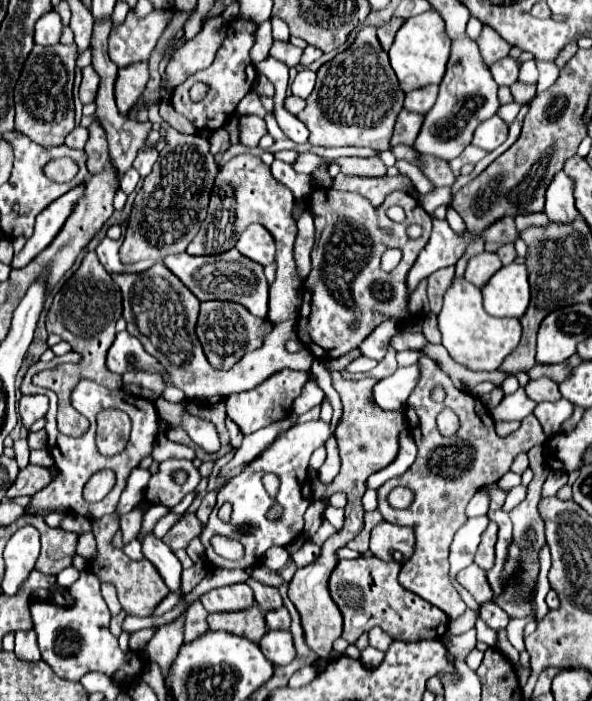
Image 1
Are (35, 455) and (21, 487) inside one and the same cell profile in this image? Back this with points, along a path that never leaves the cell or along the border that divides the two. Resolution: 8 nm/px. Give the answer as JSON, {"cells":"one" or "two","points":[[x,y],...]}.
{"cells":"two","points":[[29,464],[39,465],[40,467],[47,467],[47,469],[52,469]]}

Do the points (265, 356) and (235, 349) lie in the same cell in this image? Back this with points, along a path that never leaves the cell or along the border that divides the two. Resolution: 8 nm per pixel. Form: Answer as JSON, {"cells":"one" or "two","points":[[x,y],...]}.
{"cells":"two","points":[[201,302],[195,332],[210,365],[218,371],[230,370],[242,357],[262,347],[264,339],[266,335],[270,334],[273,325]]}

